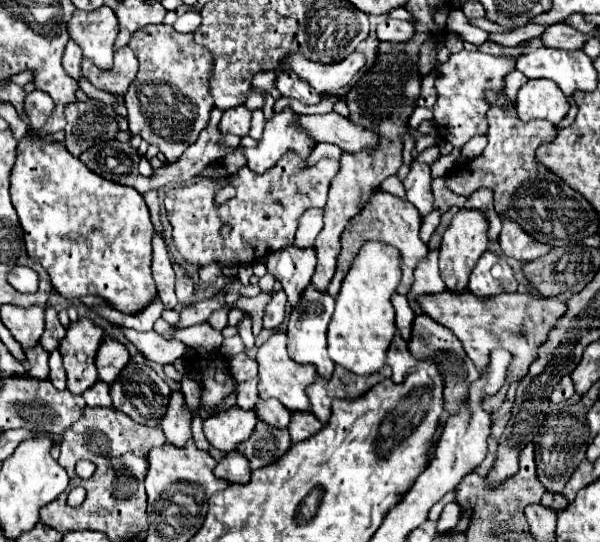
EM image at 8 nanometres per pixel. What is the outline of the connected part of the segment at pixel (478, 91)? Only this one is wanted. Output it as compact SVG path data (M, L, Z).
M460 50L456 54L450 54L450 58L438 68L442 74L436 76L436 84L434 84L436 94L438 94L438 100L434 106L434 122L438 124L440 136L446 138L452 146L462 148L472 136L486 134L486 130L488 130L486 112L490 108L490 104L486 100L486 92L488 90L504 92L504 78L514 68L516 68L516 62L512 58L490 56L480 50L476 50L476 52Z

